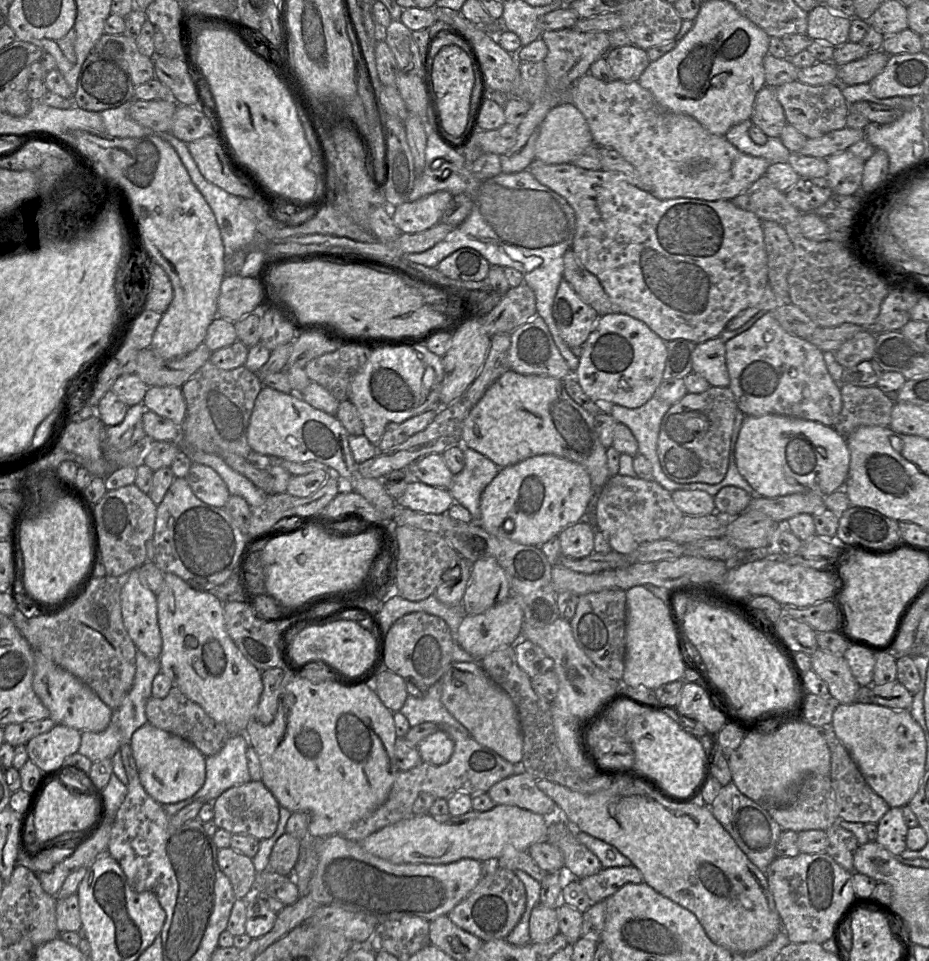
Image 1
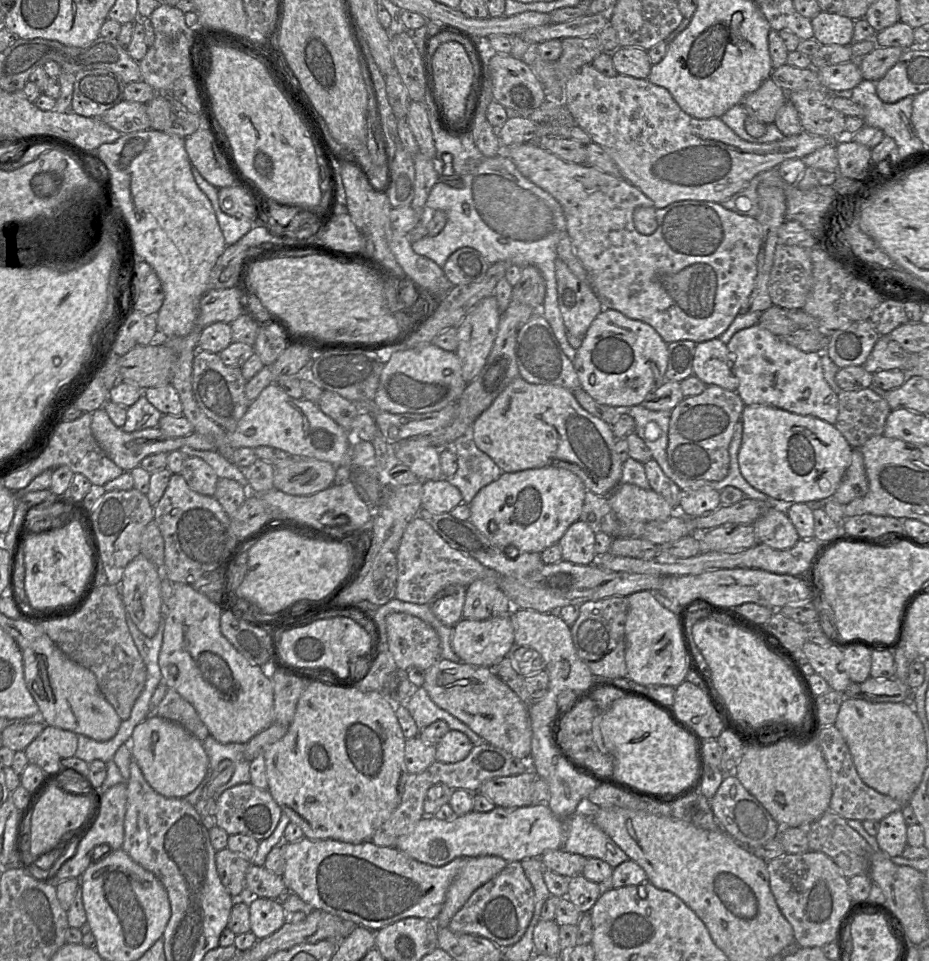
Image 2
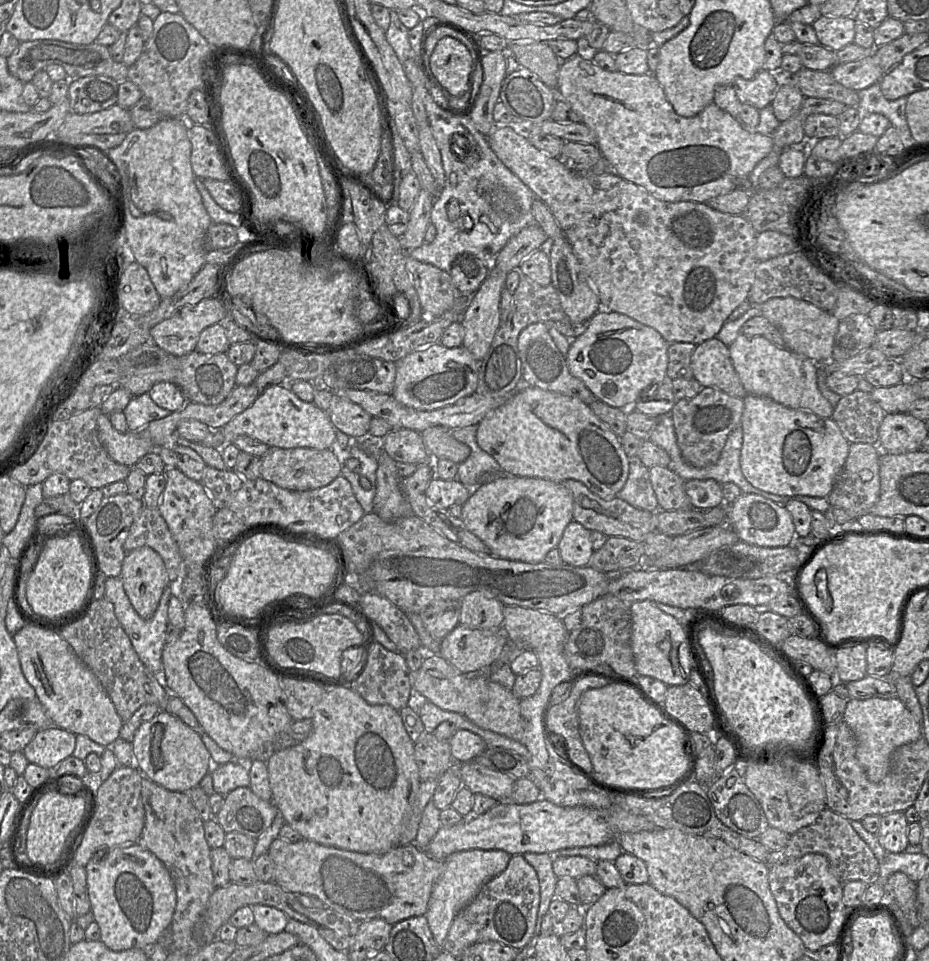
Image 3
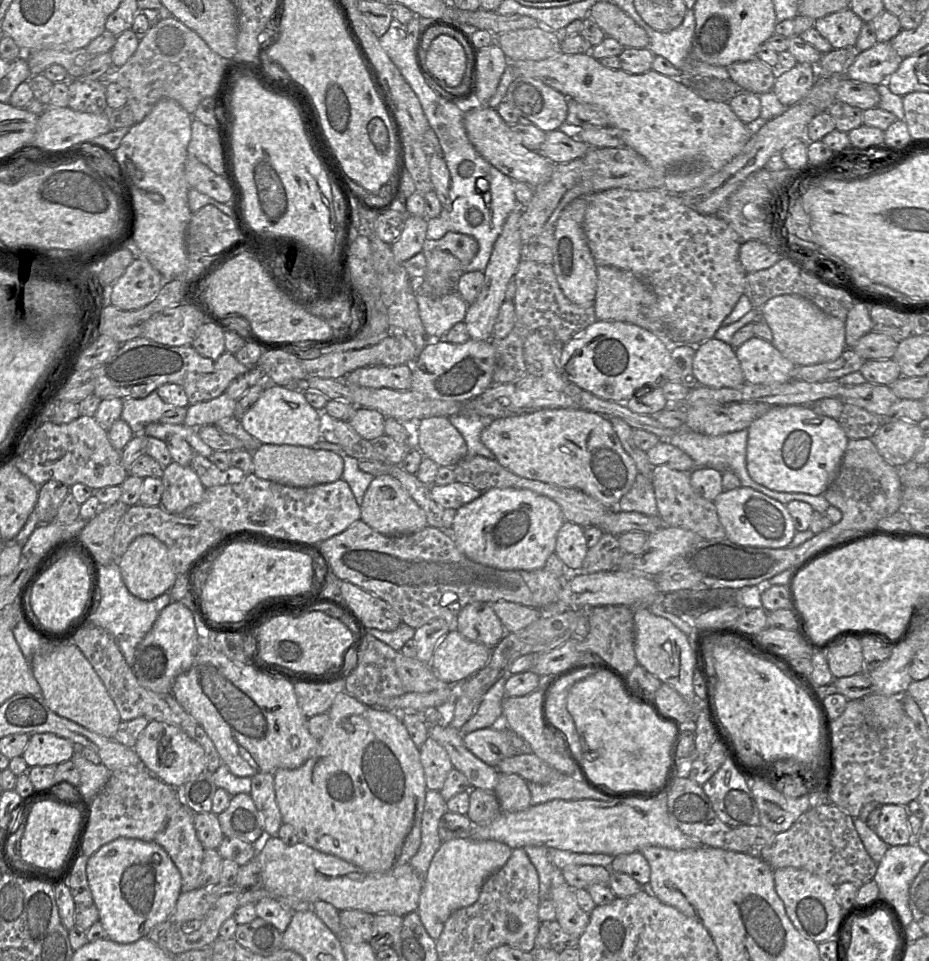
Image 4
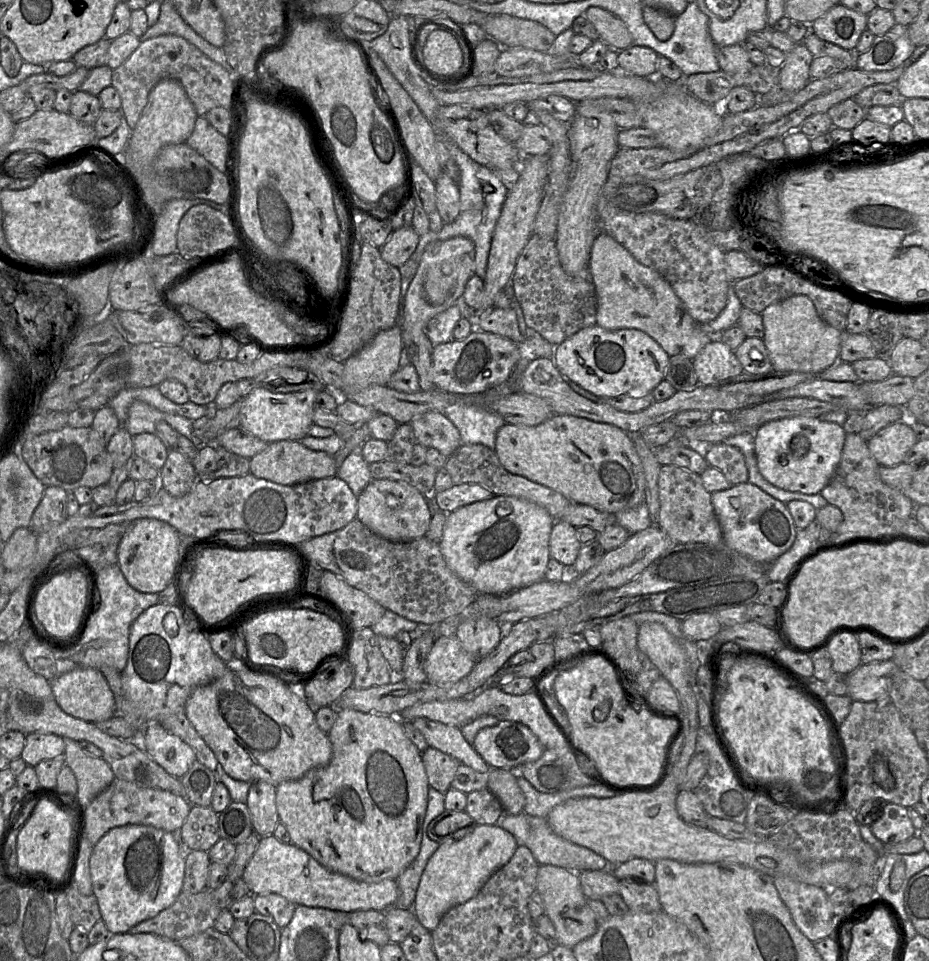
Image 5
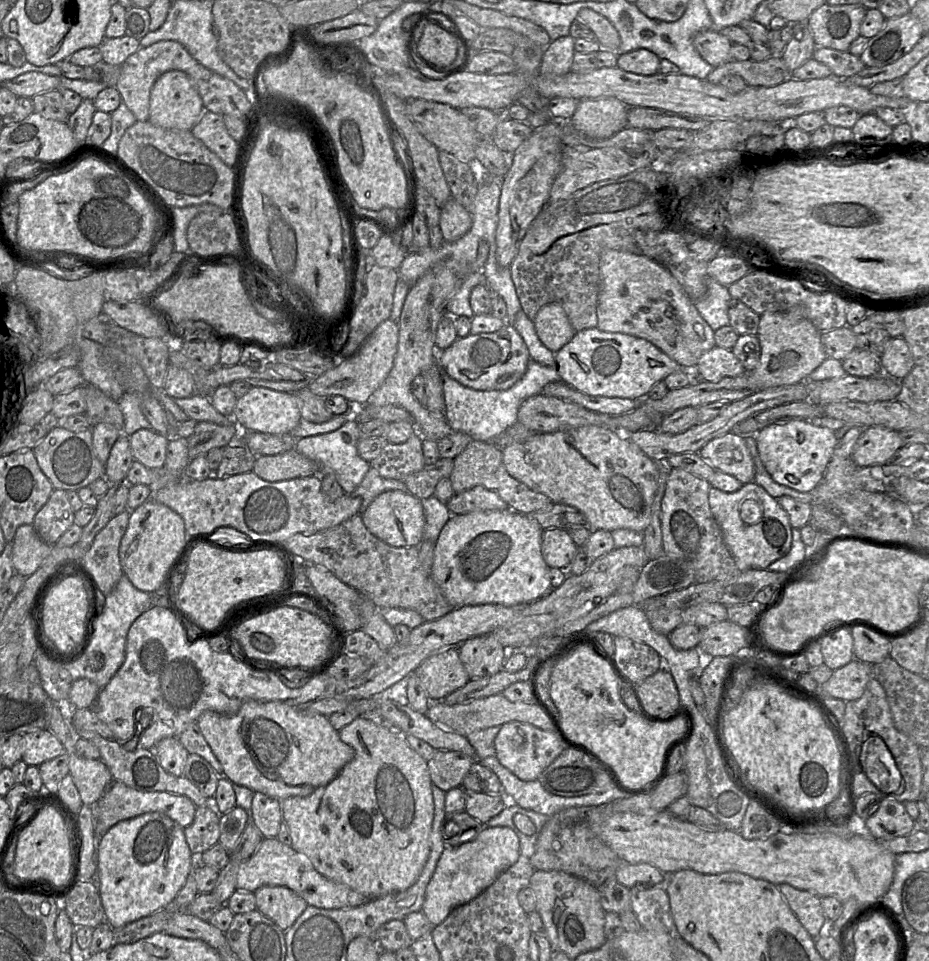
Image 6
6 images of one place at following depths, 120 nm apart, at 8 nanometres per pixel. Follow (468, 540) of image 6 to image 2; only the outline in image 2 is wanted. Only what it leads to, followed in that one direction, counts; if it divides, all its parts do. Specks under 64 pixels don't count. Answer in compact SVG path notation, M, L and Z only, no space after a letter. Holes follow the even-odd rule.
M557 467L527 469L514 473L502 473L498 479L484 486L468 504L469 521L504 553L515 558L519 553L541 553L558 544L568 527L579 520L582 512L586 488L582 480L573 472Z

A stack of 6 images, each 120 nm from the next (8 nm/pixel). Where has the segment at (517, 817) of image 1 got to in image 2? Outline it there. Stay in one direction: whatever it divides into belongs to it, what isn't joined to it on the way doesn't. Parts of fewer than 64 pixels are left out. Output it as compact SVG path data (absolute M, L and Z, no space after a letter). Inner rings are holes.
M546 803L475 812L453 820L424 816L408 834L401 836L396 848L413 859L441 867L458 857L498 856L507 863L525 858L540 858L543 853L562 847L565 839L564 822L556 817Z

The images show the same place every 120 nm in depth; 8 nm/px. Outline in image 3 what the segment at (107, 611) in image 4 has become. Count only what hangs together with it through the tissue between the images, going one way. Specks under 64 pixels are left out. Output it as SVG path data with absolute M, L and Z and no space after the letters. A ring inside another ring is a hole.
M109 577L105 581L105 598L114 606L114 613L141 662L155 675L162 674L162 651L168 635L168 602L172 596L171 588L166 586L159 605L150 619L142 619L133 608L123 588L120 577Z

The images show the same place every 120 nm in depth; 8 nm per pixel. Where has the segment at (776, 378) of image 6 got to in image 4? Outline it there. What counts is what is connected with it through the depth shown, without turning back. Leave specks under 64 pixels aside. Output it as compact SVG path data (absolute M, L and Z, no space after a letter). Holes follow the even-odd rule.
M779 295L760 308L760 317L772 331L772 344L795 366L808 366L838 359L847 348L845 321L823 312L811 301L799 295Z

